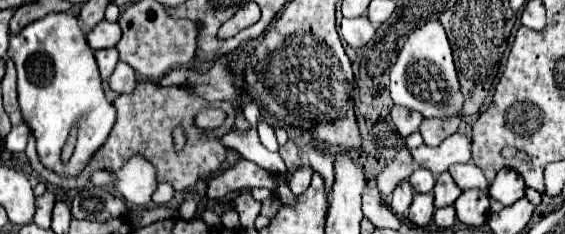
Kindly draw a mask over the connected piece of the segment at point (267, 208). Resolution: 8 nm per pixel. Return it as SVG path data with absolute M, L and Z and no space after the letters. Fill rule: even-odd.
M272 195L272 197L268 197L264 203L262 203L262 211L260 211L260 215L264 215L264 217L274 217L276 213L278 213L278 209L280 209L282 205L280 205L280 199L276 197L276 195Z

